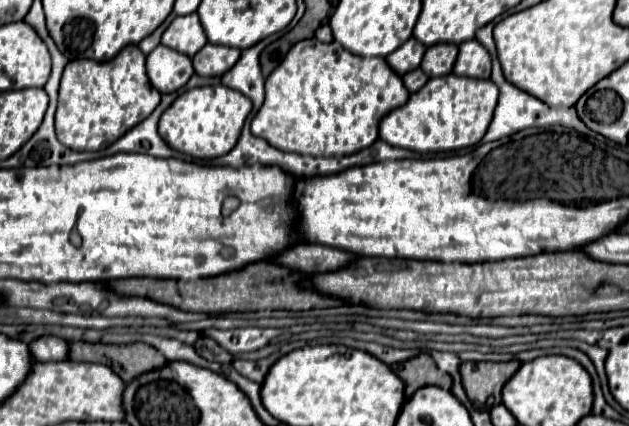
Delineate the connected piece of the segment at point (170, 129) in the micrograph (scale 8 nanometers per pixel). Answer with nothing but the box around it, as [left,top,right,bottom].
[159,84,251,158]

